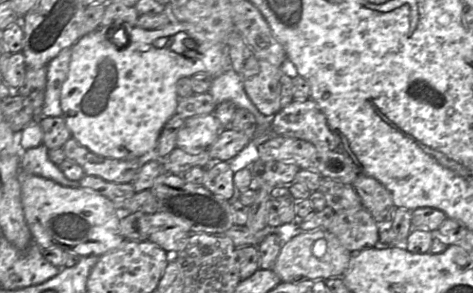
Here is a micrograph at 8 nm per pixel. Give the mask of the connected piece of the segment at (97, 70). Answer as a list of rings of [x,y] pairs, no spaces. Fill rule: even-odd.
[[[174,19],[165,27],[154,30],[146,30],[137,25],[127,29],[122,26],[115,26],[112,28],[99,26],[99,28],[95,31],[81,36],[72,46],[71,50],[72,54],[69,64],[69,71],[67,78],[62,85],[60,96],[61,108],[66,125],[70,130],[71,137],[76,139],[82,146],[86,147],[98,156],[113,159],[139,158],[155,148],[162,128],[164,127],[165,123],[176,113],[176,107],[179,101],[176,84],[181,77],[192,76],[197,73],[206,73],[211,77],[218,77],[231,69],[231,61],[227,49],[227,40],[221,40],[215,34],[207,33],[198,29],[192,24],[179,22]],[[117,28],[123,28],[125,33],[128,32],[128,35],[126,35],[126,43],[123,46],[118,46],[111,43],[108,38],[109,30]]]

